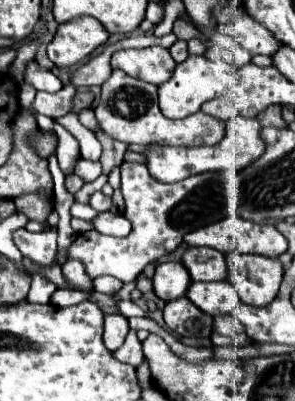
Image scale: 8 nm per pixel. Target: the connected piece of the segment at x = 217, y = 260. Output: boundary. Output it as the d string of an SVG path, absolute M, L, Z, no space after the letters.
M191 246L183 254L183 266L189 270L193 280L213 282L227 278L227 260L225 254L213 248L195 248Z

